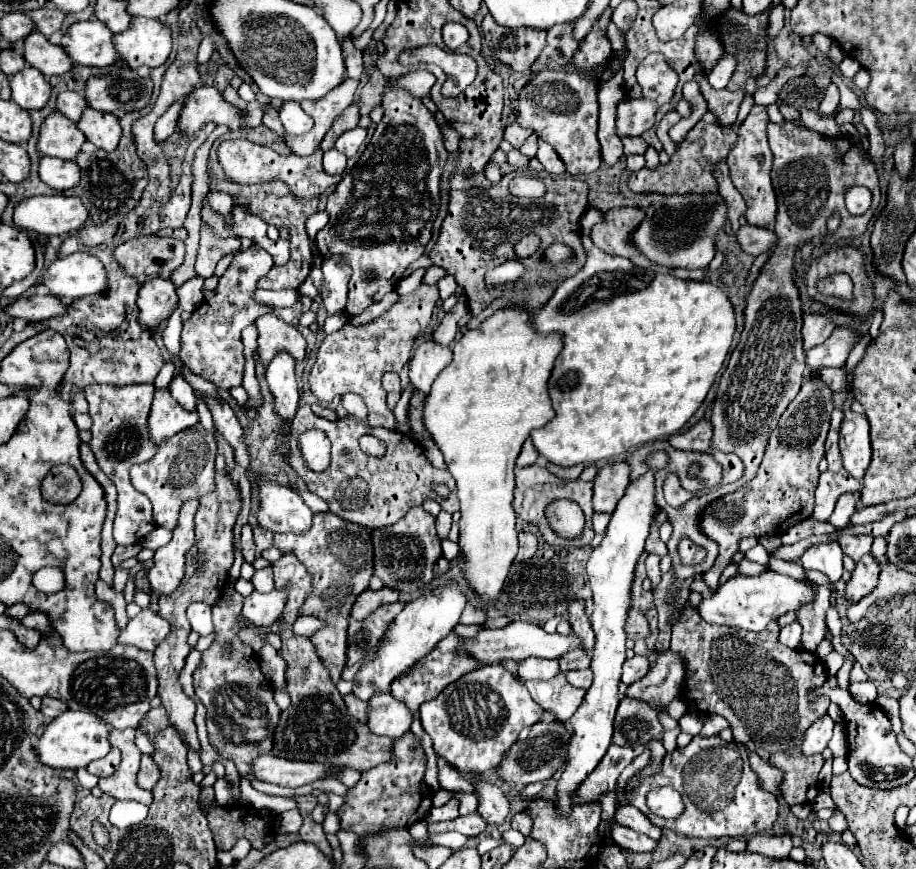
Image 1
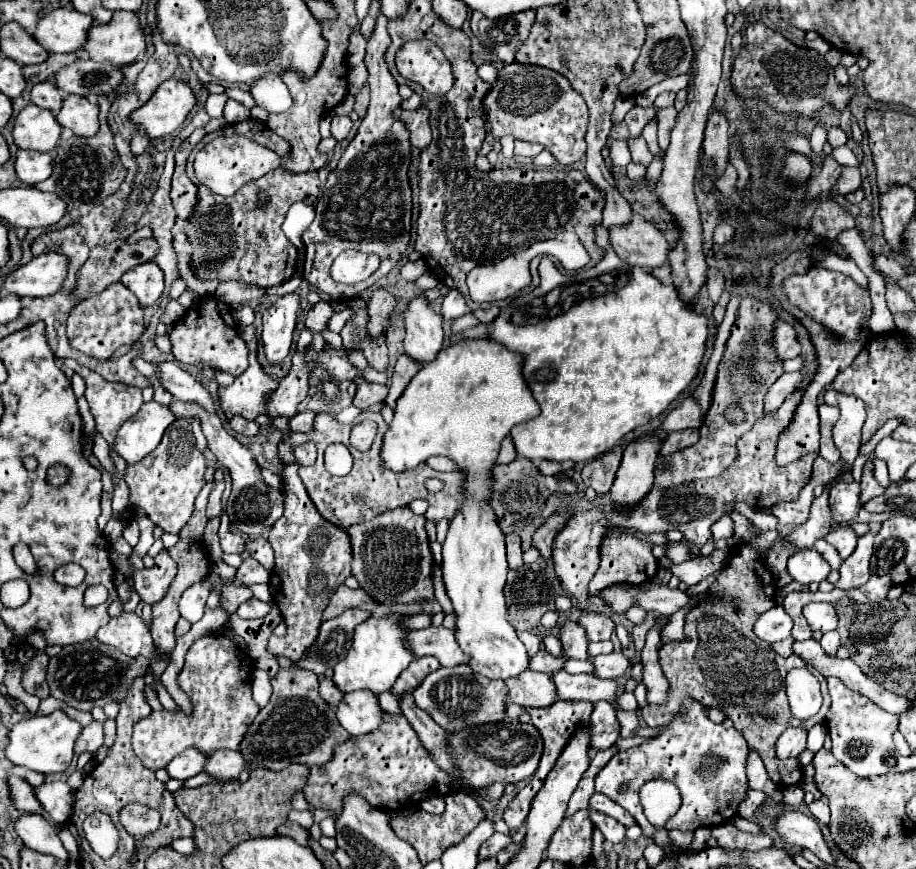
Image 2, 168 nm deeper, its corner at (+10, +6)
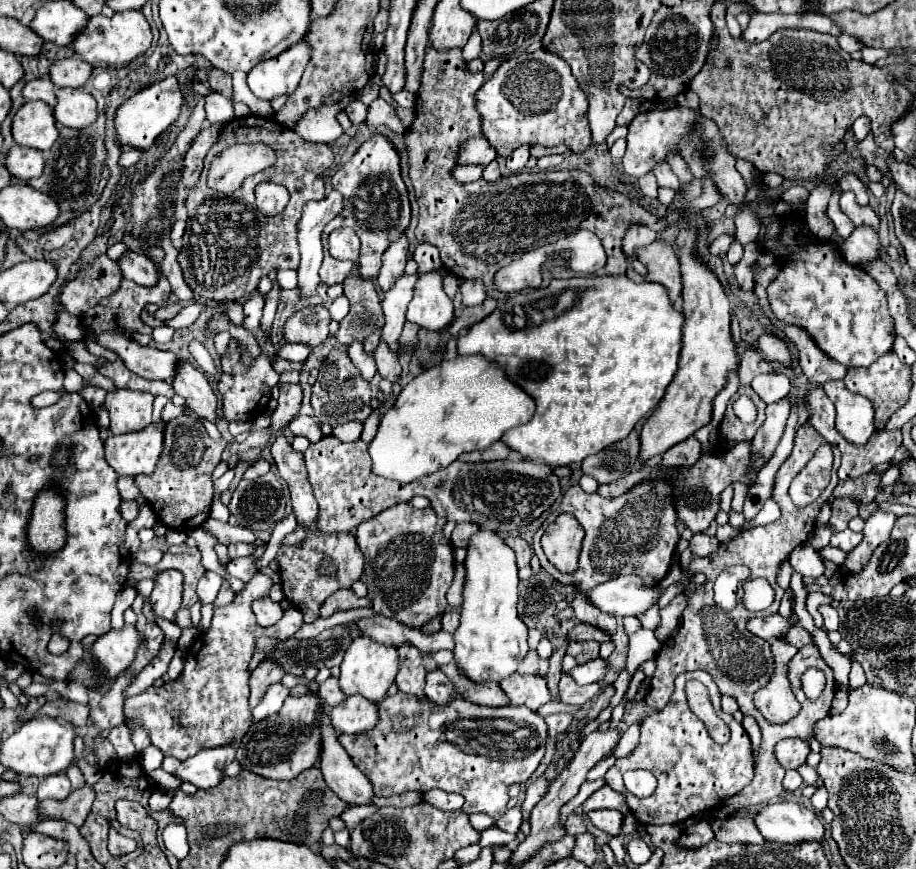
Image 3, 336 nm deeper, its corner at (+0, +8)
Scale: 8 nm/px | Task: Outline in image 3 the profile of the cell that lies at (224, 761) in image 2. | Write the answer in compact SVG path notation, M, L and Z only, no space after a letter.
M224 745L224 747L218 747L218 749L206 749L206 751L196 753L190 759L186 759L174 771L174 775L180 781L190 781L196 787L208 789L208 787L218 785L224 779L222 765L234 761L234 757L236 757L236 749L230 747L230 745Z

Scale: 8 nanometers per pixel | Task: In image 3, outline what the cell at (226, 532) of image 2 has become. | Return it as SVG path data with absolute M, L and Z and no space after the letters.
M246 543L228 545L228 555L230 555L230 559L244 557L244 555L252 555L252 553L254 553L254 545L246 545Z

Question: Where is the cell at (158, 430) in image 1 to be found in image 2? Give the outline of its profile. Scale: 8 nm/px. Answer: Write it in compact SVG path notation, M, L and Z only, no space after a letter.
M156 401L144 403L140 411L130 417L116 435L116 453L120 453L126 463L136 463L150 451L154 451L166 431L174 421L174 413L168 405Z

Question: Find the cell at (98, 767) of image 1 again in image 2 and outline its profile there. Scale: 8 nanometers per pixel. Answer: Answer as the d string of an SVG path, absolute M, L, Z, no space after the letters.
M92 721L92 725L84 727L80 733L80 739L76 741L74 753L82 755L82 753L90 753L92 757L96 755L96 751L104 745L104 727L98 721Z

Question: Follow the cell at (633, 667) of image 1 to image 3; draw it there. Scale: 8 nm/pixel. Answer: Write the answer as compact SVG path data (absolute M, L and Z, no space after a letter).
M598 657L594 661L586 661L586 663L580 663L576 665L574 669L568 671L568 675L578 683L578 685L588 685L588 683L598 683L604 679L608 671L608 663L606 659Z

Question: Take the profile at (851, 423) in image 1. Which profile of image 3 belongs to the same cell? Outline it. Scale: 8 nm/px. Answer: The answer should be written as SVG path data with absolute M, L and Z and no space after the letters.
M844 381L824 383L828 399L836 407L836 429L856 445L862 445L870 439L874 429L874 409L870 399L850 393Z

